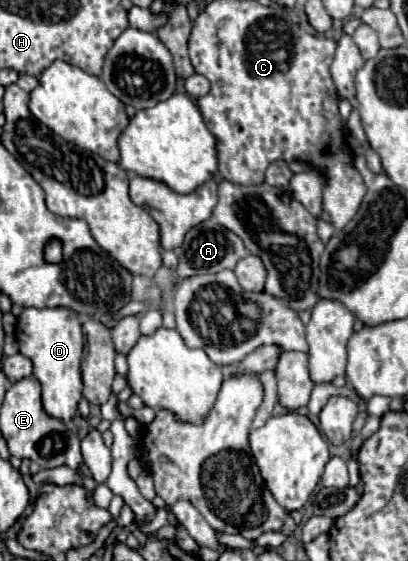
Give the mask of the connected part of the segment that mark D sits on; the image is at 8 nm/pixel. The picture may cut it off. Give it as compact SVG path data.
M24 308L18 316L16 338L20 354L28 356L34 364L34 376L42 384L42 404L50 416L68 422L76 414L78 400L82 398L82 354L84 334L78 312L70 308Z

